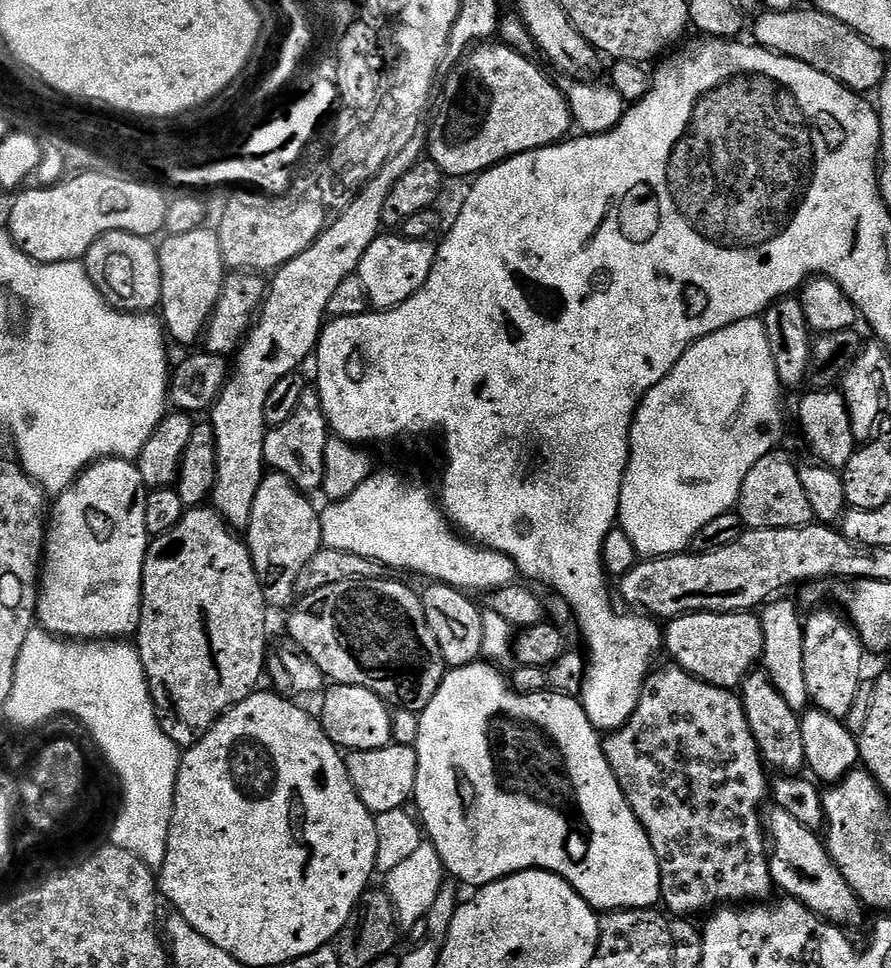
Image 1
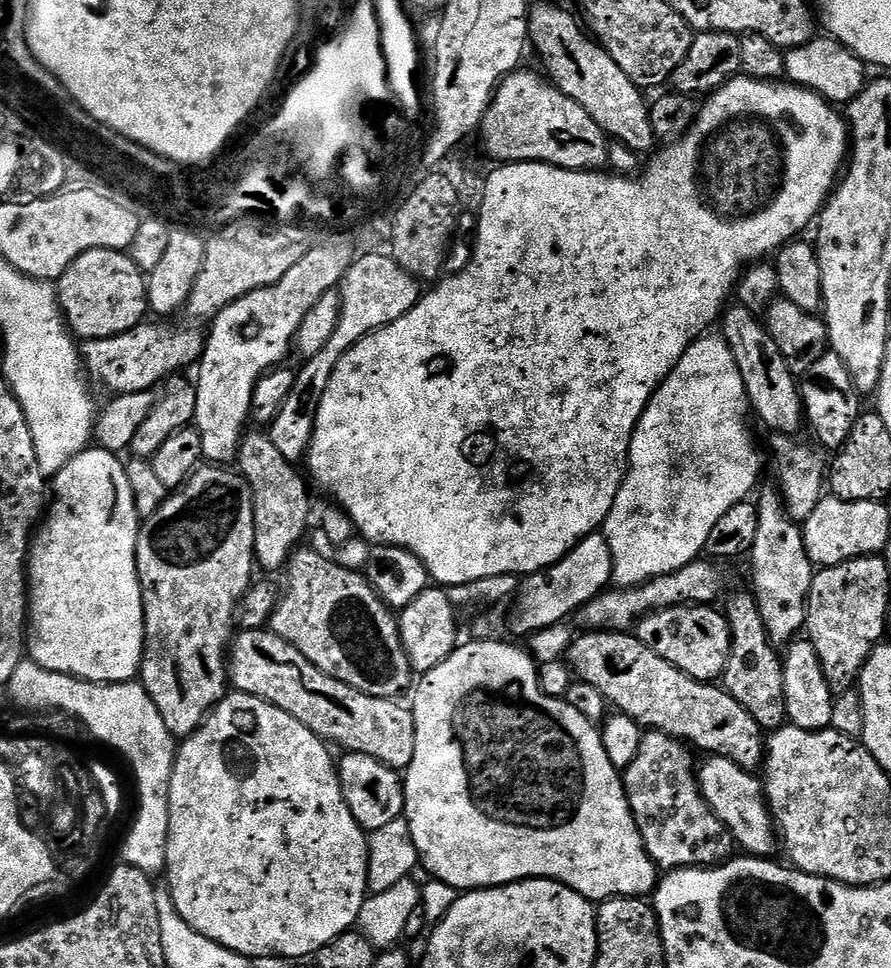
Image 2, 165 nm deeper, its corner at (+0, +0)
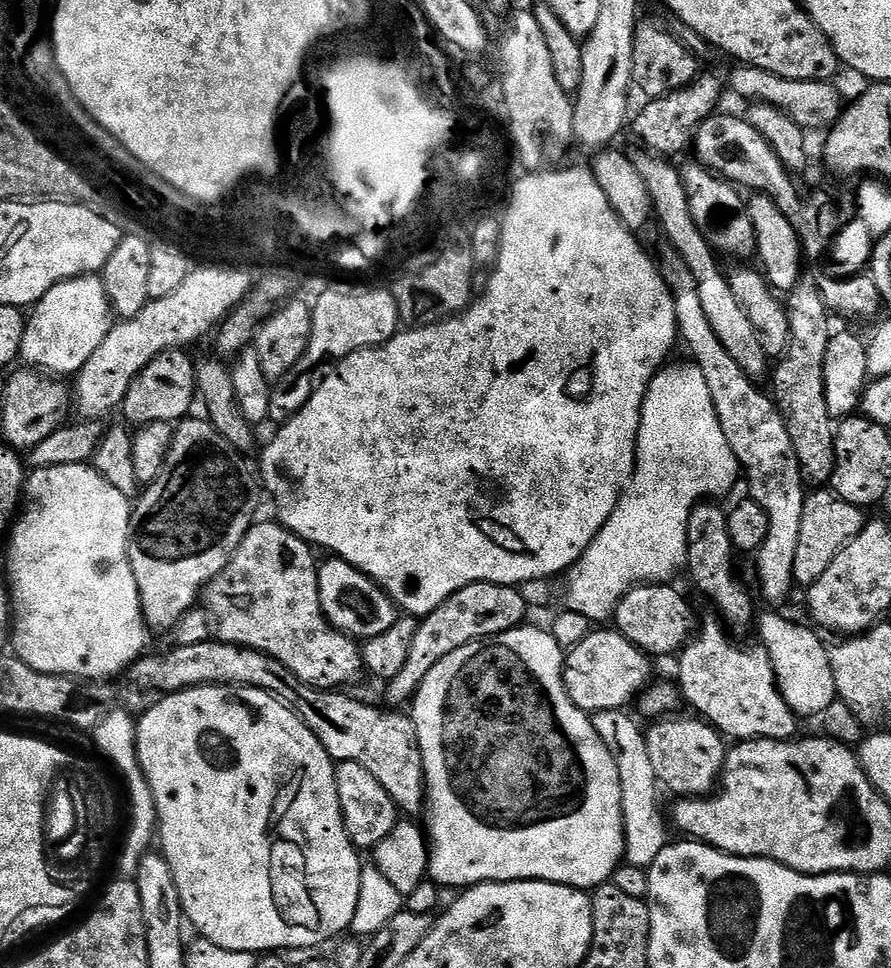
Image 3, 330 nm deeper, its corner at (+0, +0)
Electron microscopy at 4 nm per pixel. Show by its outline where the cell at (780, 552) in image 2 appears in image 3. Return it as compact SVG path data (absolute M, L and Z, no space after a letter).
M668 246L665 247L664 257L659 257L658 267L672 289L672 297L676 299L679 339L692 351L691 363L702 370L706 386L710 386L710 398L714 398L714 410L718 414L718 422L722 422L722 434L726 434L726 442L730 442L734 450L743 479L748 479L747 495L758 502L758 506L762 506L770 518L766 542L762 542L754 560L756 572L760 575L759 595L764 595L772 603L769 605L778 606L774 604L782 603L796 584L794 550L798 550L798 533L802 531L806 495L806 481L798 466L798 454L794 454L786 422L776 408L775 399L767 391L759 392L756 389L759 387L744 373L742 366L738 366L738 362L726 354L726 346L718 342L718 334L714 334L702 310L702 301L698 298L690 266L686 266L680 255Z

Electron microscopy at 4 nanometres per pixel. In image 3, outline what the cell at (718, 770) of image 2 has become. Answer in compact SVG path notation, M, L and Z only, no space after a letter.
M680 715L666 716L647 725L644 737L646 750L650 750L650 763L654 765L657 781L677 792L677 797L707 796L717 787L724 771L726 740L703 719Z

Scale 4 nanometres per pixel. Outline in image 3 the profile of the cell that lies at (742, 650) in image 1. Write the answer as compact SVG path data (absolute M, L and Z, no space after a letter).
M668 582L641 584L631 588L618 602L614 617L615 631L620 632L631 644L648 653L649 657L679 653L694 632L692 608L680 597L680 592Z

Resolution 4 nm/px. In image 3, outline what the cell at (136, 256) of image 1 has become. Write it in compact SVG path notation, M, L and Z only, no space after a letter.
M99 275L75 276L69 280L58 282L31 309L28 316L26 334L22 334L22 350L20 360L36 370L43 370L56 378L72 378L90 362L90 354L102 346L106 334L110 334L114 323L112 304L108 301L106 286Z

